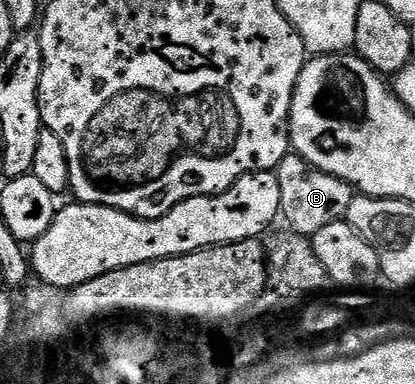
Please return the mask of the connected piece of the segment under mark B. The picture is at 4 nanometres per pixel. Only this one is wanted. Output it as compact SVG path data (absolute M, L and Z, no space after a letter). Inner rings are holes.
M292 152L278 164L275 173L279 180L280 217L283 222L285 218L284 225L293 233L312 236L319 228L327 228L327 224L340 222L348 215L355 191L343 180L315 168Z

